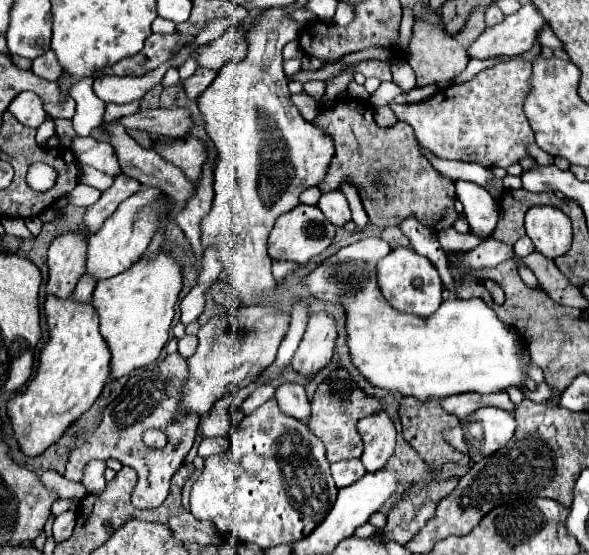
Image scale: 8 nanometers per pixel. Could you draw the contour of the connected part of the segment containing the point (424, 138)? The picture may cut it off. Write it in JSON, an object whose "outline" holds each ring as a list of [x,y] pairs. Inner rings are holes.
{"outline":[[[513,58],[479,72],[473,80],[441,88],[423,102],[389,102],[395,116],[415,130],[417,142],[431,154],[445,160],[487,164],[487,168],[509,168],[527,158],[527,146],[535,144],[535,132],[523,112],[523,102],[531,90],[531,62]]]}

